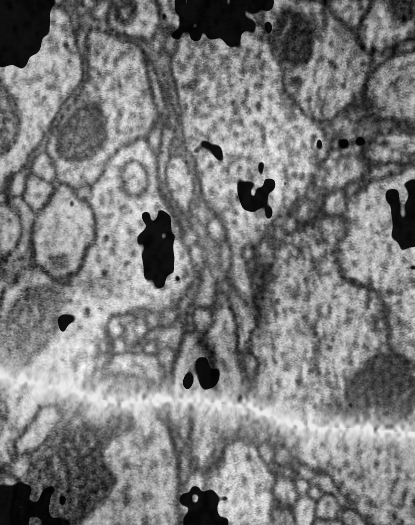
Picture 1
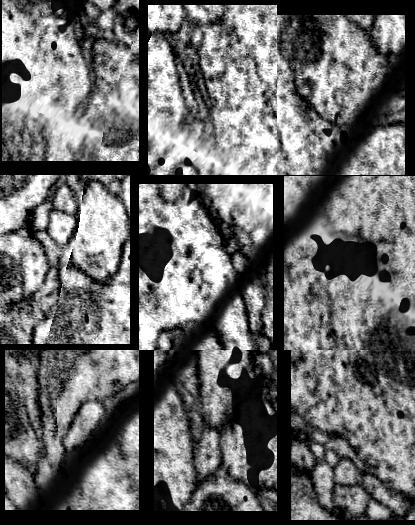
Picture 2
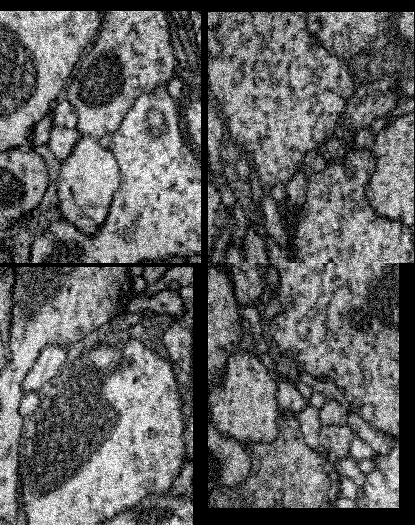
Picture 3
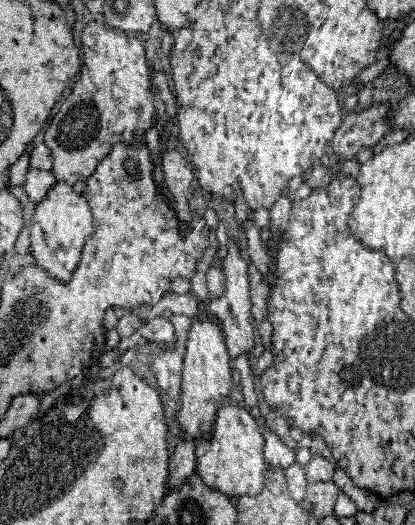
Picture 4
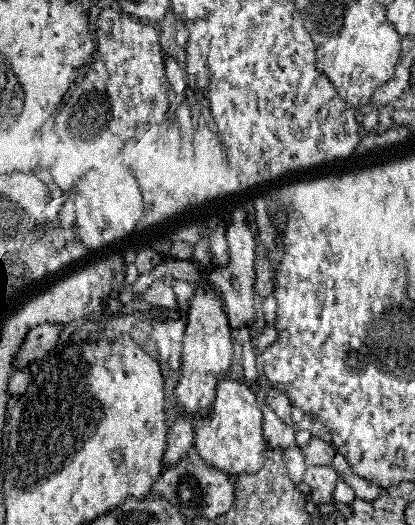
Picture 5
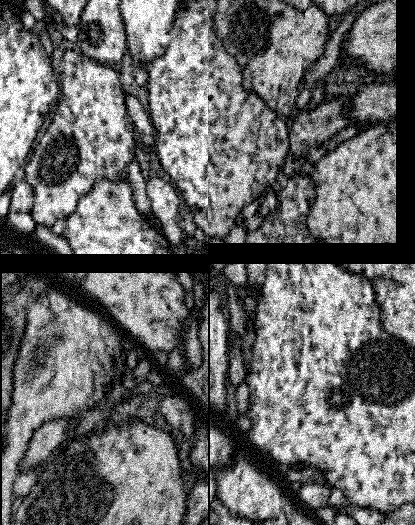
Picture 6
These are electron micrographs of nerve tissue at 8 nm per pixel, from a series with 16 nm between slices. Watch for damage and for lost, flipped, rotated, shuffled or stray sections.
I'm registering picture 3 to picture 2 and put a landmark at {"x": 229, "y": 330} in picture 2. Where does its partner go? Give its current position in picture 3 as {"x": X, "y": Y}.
{"x": 239, "y": 263}

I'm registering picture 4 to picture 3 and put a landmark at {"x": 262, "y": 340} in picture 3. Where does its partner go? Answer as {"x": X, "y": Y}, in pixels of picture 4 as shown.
{"x": 252, "y": 393}

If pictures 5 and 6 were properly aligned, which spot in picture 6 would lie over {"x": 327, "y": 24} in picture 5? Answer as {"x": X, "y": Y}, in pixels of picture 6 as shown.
{"x": 252, "y": 44}

